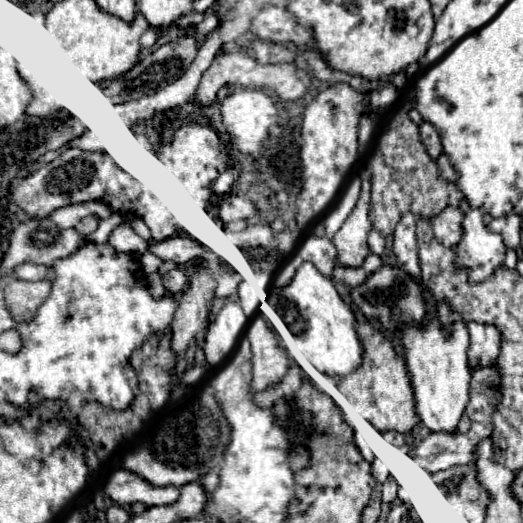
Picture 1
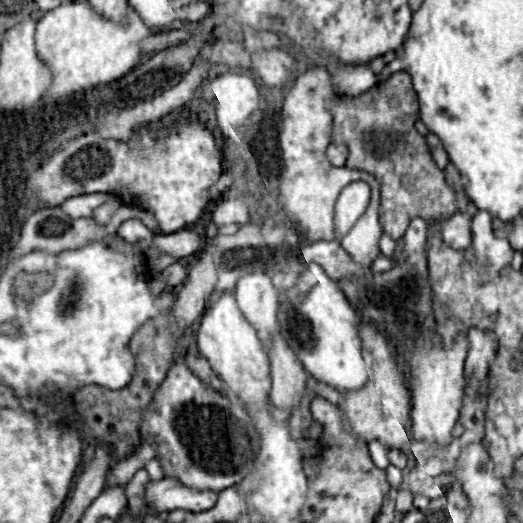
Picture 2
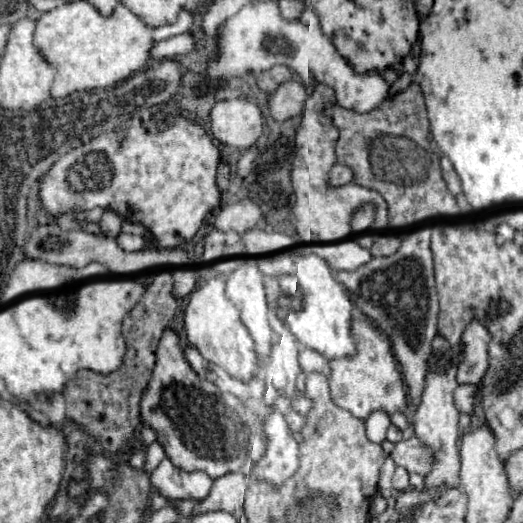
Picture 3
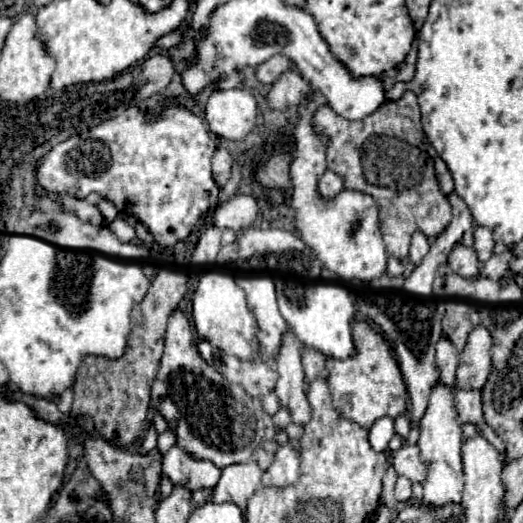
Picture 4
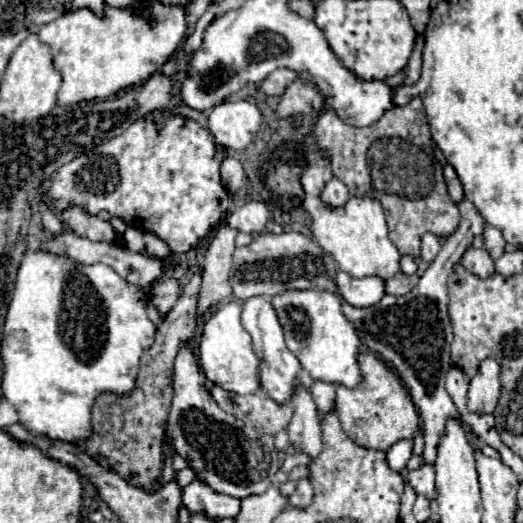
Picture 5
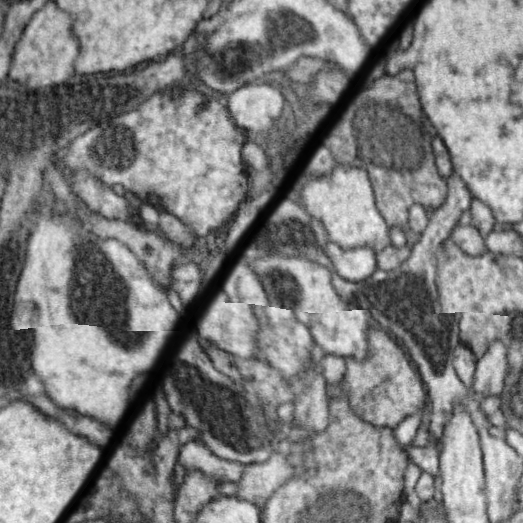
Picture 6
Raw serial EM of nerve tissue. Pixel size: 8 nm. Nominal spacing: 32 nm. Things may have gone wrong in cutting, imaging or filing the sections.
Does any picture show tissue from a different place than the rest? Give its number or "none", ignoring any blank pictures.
none

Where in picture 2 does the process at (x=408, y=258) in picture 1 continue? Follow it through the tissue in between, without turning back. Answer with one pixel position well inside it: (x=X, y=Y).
(x=416, y=240)

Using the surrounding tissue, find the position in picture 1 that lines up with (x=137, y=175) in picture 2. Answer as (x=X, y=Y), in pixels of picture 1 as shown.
(x=125, y=185)

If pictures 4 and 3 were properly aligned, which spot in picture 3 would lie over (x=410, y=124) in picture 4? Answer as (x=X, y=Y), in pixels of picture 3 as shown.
(x=417, y=120)

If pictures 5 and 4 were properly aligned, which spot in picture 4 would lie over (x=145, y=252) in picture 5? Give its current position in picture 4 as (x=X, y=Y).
(x=134, y=242)

